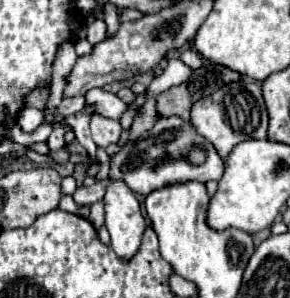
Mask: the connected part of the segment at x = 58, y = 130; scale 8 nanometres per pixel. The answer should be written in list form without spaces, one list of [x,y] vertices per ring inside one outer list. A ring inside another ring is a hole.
[[[54,125],[52,127],[52,133],[50,133],[50,137],[48,137],[48,147],[52,149],[52,151],[60,151],[62,147],[64,147],[64,135],[66,135],[66,131],[70,131],[70,125]]]

